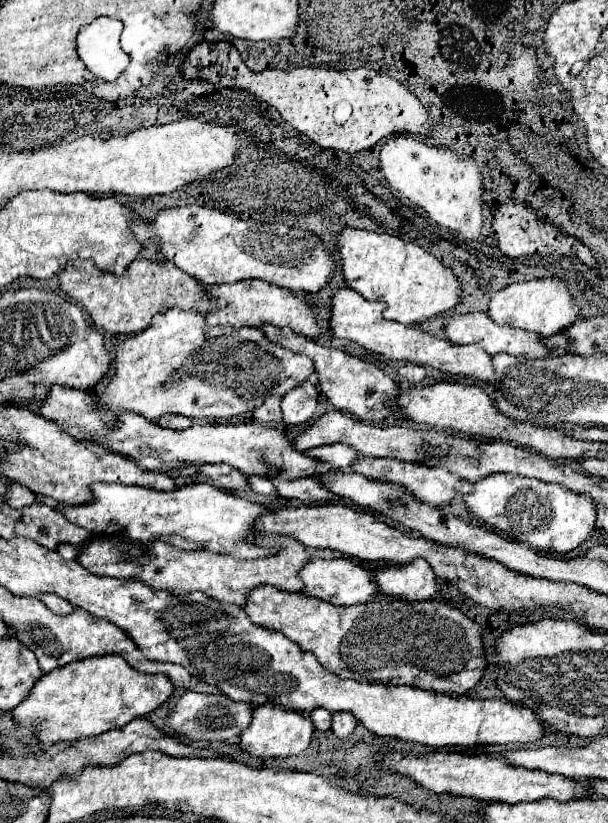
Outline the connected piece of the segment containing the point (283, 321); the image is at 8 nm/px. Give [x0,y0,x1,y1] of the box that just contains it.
[205,279,319,337]

